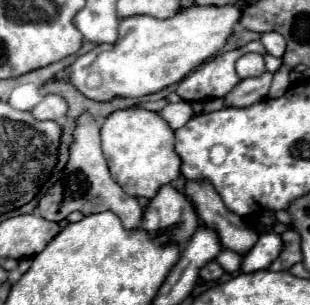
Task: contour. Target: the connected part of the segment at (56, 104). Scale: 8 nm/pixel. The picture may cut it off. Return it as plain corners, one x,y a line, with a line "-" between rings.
46,95
46,97
32,109
32,115
34,115
36,119
40,119
40,121
44,121
44,119
56,121
56,119
64,117
66,113
68,113
68,103
66,103
66,99
62,99
60,95

